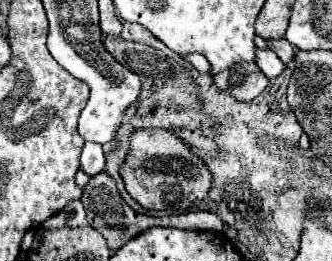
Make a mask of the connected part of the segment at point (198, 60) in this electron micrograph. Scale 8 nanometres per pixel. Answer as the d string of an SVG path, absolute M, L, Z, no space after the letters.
M198 53L183 55L179 54L185 60L193 60L194 67L198 70L199 73L206 73L210 68L209 62L206 60L204 56Z

